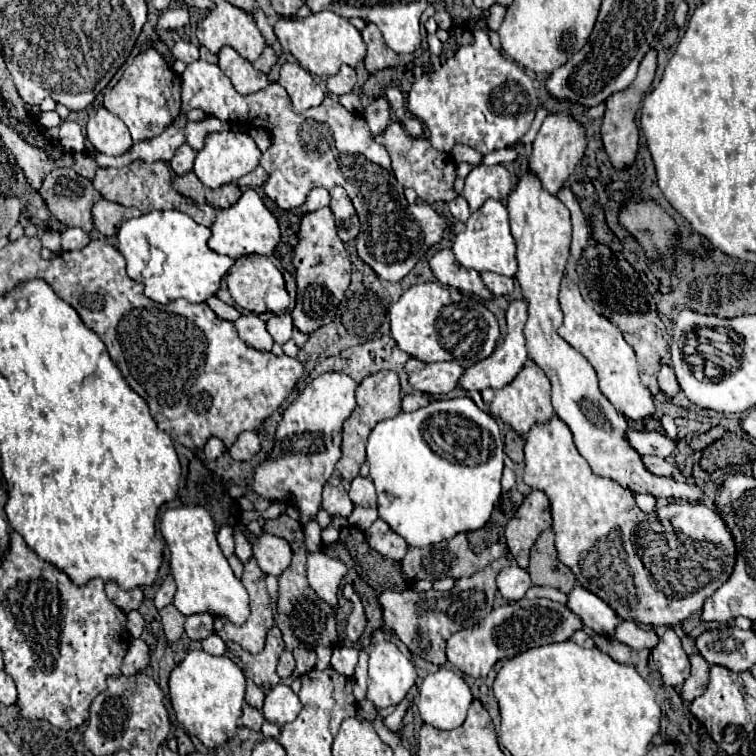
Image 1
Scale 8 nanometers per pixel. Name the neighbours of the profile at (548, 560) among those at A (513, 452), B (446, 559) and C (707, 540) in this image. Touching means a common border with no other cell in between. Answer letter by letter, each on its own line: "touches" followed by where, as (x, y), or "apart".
A: apart
B: apart
C: touches (560, 559)

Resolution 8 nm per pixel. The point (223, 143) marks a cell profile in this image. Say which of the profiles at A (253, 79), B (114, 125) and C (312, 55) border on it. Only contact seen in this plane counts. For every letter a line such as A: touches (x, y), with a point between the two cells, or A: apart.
A: apart
B: apart
C: apart

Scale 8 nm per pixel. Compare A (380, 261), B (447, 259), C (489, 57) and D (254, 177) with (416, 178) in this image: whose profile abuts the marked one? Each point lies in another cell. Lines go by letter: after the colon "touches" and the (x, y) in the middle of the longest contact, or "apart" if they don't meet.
A: touches (390, 160)
B: apart
C: touches (437, 148)
D: apart

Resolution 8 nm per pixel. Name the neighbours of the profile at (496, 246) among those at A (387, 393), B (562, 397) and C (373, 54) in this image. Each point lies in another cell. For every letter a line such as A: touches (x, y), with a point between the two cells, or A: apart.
A: apart
B: touches (513, 237)
C: apart

